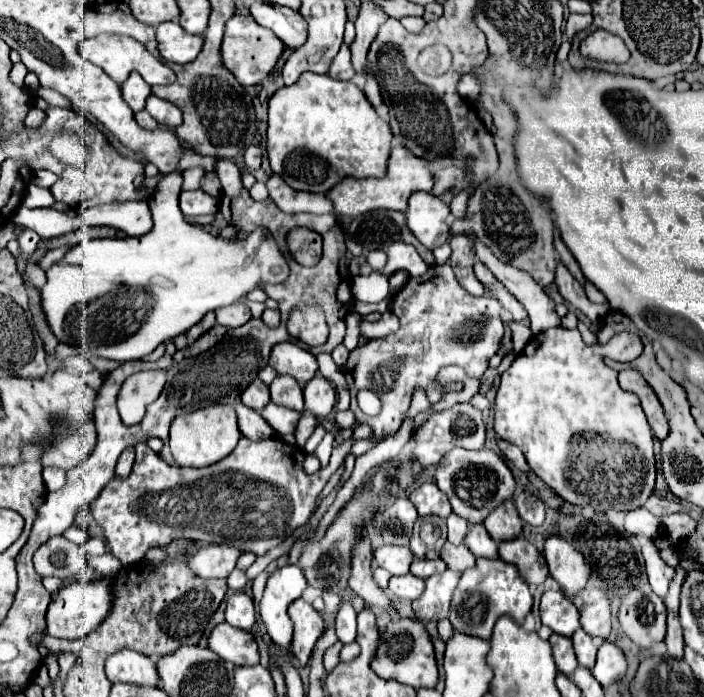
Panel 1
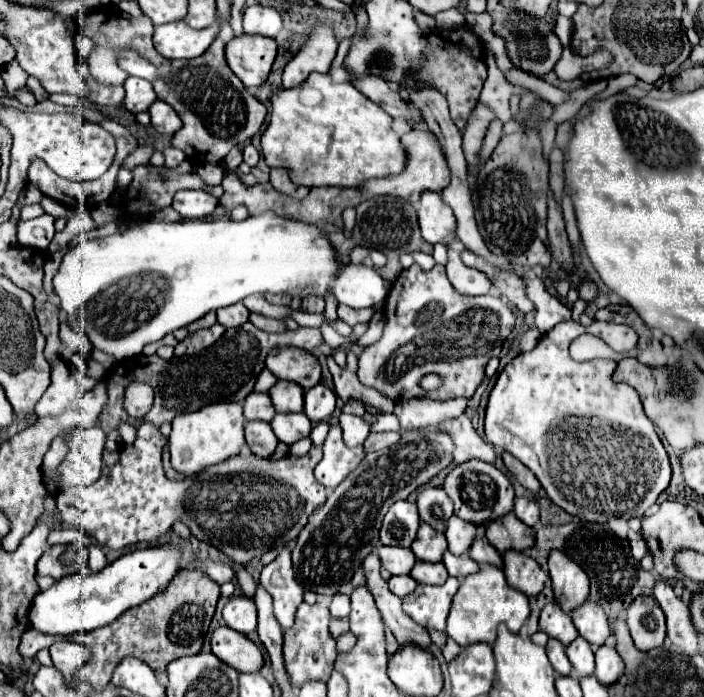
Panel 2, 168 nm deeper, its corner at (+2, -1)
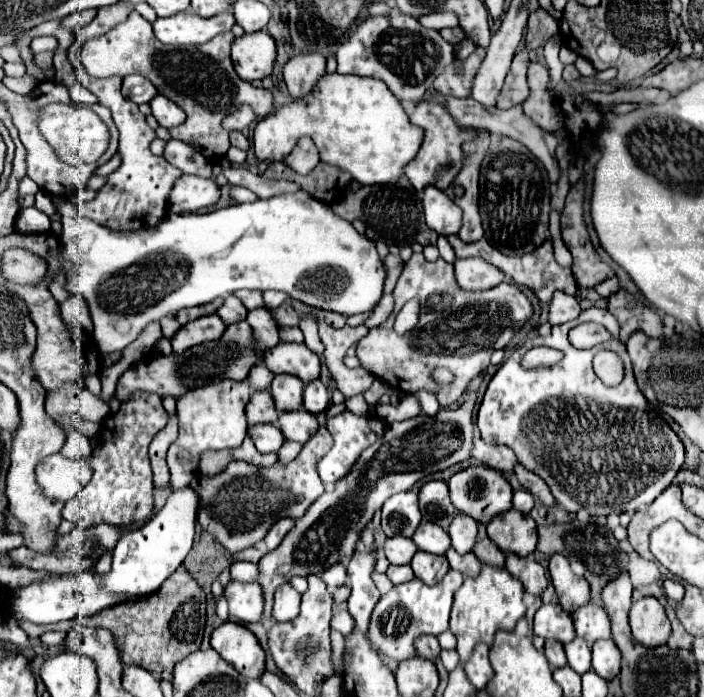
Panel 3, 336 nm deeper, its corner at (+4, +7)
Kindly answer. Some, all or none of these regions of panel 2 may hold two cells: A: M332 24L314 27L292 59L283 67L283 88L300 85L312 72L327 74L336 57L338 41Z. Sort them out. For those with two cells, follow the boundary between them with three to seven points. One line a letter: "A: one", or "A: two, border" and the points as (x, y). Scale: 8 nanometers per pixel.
A: one

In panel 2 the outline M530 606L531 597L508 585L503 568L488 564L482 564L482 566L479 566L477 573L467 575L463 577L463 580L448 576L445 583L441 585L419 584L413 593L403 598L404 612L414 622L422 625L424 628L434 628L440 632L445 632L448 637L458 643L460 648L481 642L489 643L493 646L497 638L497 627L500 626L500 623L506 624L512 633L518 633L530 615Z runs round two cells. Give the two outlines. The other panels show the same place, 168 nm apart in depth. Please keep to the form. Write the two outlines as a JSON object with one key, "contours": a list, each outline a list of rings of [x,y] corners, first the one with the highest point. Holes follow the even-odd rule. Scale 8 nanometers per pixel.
{"contours":[[[[482,564],[477,573],[467,575],[461,580],[451,603],[445,634],[456,641],[460,648],[481,642],[493,646],[500,623],[506,624],[512,633],[518,633],[530,615],[530,606],[531,597],[508,585],[503,568]]],[[[451,576],[441,585],[419,584],[413,593],[403,598],[404,612],[424,628],[445,632],[451,603],[460,584],[461,580]]]]}

